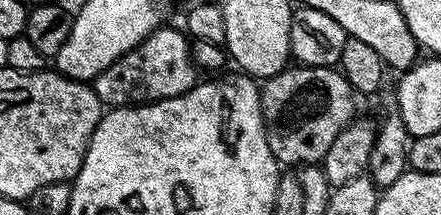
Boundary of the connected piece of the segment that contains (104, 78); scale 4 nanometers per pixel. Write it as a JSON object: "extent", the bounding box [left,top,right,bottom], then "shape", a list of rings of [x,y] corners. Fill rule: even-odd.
{"extent":[92,26,200,109],"shape":[[[163,26],[156,29],[144,42],[140,42],[128,54],[121,56],[108,70],[104,70],[95,80],[92,87],[98,95],[99,102],[107,109],[129,108],[140,104],[155,104],[158,100],[171,100],[192,91],[200,80],[200,69],[192,55],[192,44],[185,31]]]}

